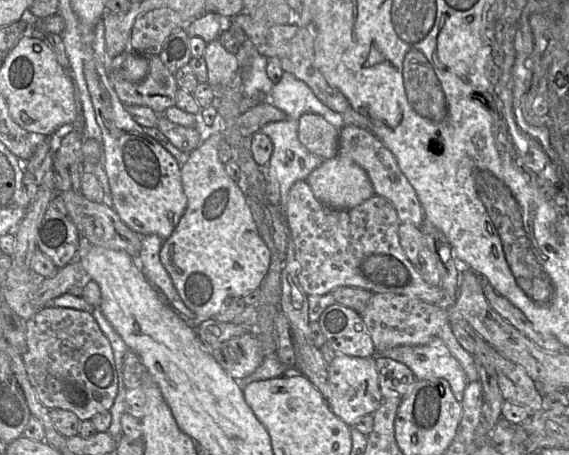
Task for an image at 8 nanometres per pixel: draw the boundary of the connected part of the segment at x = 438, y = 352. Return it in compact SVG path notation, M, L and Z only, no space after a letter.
M439 337L422 346L391 348L383 356L405 364L416 380L445 379L456 400L463 400L464 390L469 383L467 375Z

